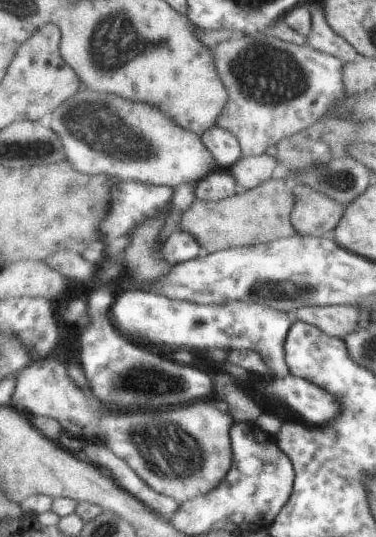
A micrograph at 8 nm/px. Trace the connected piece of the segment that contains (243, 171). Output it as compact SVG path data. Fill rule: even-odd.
M270 152L258 156L243 155L228 171L235 178L240 190L250 190L271 181L275 167L277 159Z

